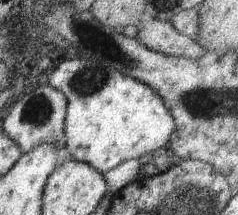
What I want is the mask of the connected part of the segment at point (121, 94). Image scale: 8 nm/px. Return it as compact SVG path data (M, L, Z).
M81 57L62 63L54 72L48 72L48 86L60 91L67 100L67 117L64 127L64 145L72 160L83 162L105 175L129 160L138 160L146 154L157 154L168 147L175 122L164 101L148 85L104 66L96 59Z

